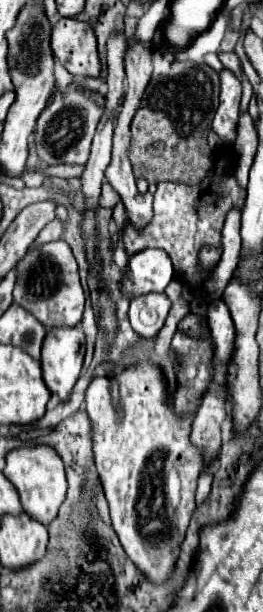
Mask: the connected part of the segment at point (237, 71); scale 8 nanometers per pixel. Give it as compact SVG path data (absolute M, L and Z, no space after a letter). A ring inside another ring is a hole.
M232 51L232 53L218 53L218 57L220 57L222 65L224 65L228 71L232 71L238 79L242 79L242 77L244 77L242 63L240 63L240 59L238 59L238 55L236 55L234 51Z

